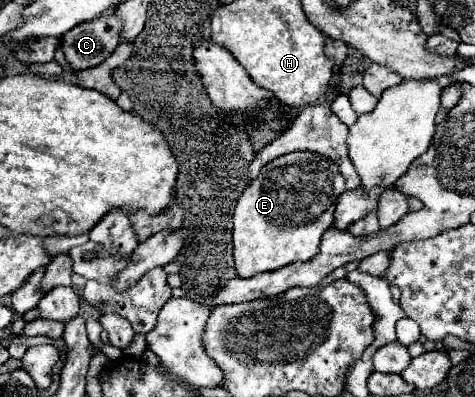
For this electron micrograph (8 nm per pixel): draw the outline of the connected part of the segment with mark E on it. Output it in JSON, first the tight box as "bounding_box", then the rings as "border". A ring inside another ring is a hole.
{"bounding_box":[233,151,345,277],"border":[[[295,151],[289,155],[281,155],[269,165],[265,165],[257,179],[247,185],[233,213],[233,257],[239,277],[253,277],[257,273],[275,271],[293,261],[307,261],[317,255],[321,235],[333,225],[335,203],[343,191],[345,179],[339,173],[337,165],[333,165],[329,157],[321,157],[319,153]]]}

